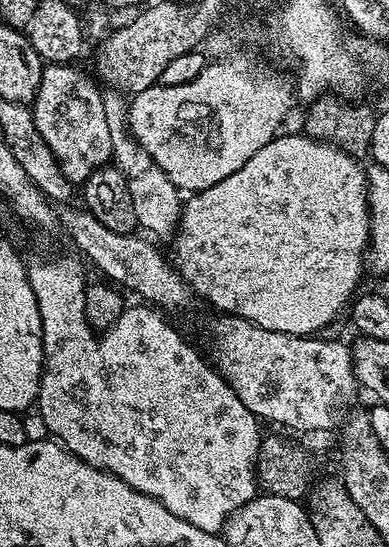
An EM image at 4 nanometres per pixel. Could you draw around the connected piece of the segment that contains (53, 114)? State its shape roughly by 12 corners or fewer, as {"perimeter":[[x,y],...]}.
{"perimeter":[[46,64],[36,130],[64,176],[85,185],[114,155],[103,89]]}

